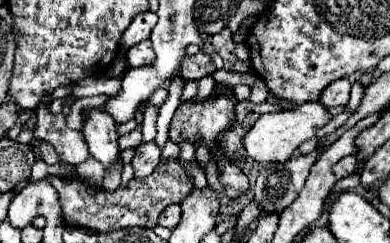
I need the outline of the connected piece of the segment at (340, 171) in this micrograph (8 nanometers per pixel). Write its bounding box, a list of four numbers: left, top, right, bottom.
[332,156,356,180]

